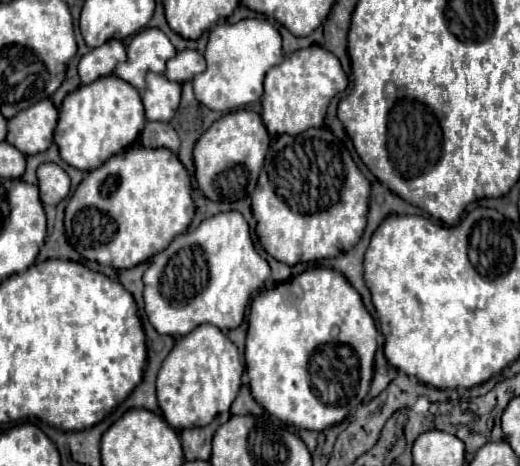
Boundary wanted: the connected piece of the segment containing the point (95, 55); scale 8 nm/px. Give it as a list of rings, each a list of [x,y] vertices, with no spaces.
[[[109,40],[105,46],[97,46],[81,56],[79,76],[83,84],[91,84],[101,76],[113,74],[115,66],[125,62],[125,44],[121,40]]]

